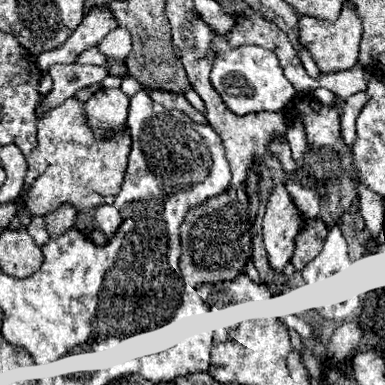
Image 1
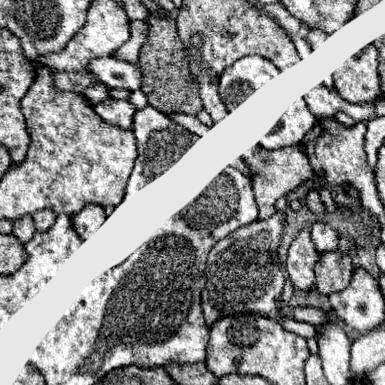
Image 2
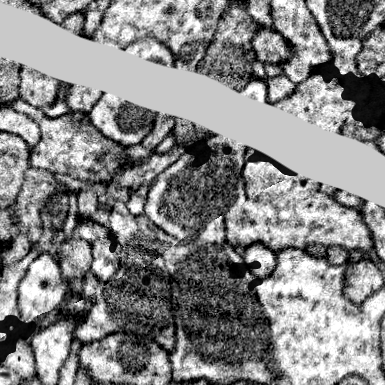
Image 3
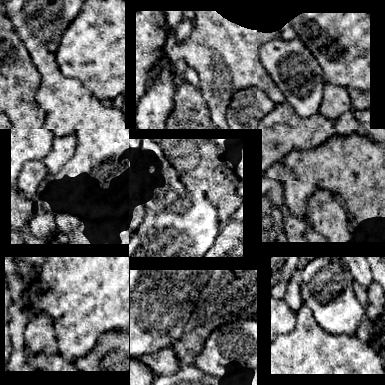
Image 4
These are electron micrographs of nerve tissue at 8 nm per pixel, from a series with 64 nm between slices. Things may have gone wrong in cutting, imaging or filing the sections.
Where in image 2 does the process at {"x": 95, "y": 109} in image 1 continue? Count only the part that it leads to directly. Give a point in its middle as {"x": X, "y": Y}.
{"x": 119, "y": 113}

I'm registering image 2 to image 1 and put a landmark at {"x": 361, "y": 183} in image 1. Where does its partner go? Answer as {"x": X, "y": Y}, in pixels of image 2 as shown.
{"x": 384, "y": 215}

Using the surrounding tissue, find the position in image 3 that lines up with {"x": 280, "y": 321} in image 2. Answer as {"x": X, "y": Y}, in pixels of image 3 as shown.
{"x": 99, "y": 331}

